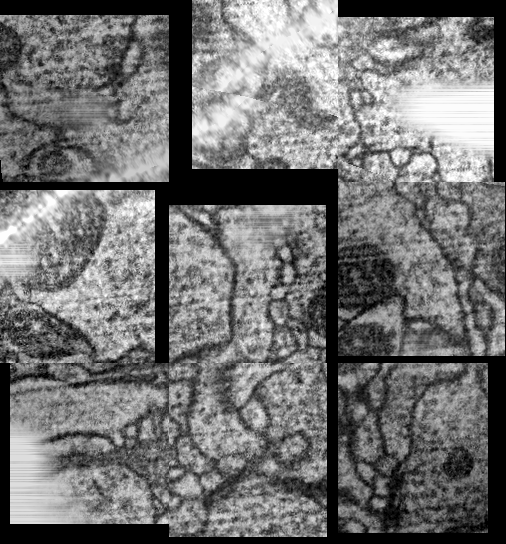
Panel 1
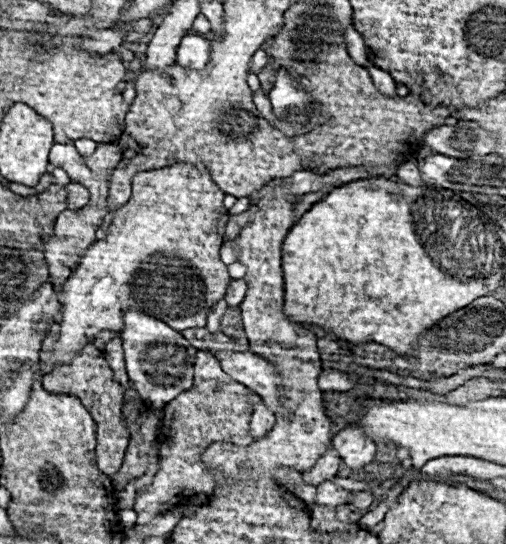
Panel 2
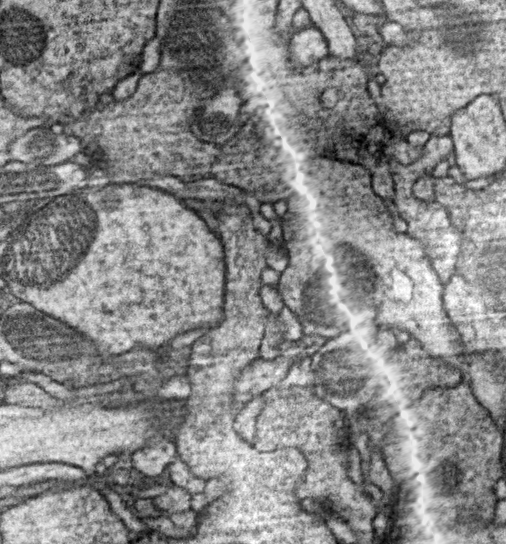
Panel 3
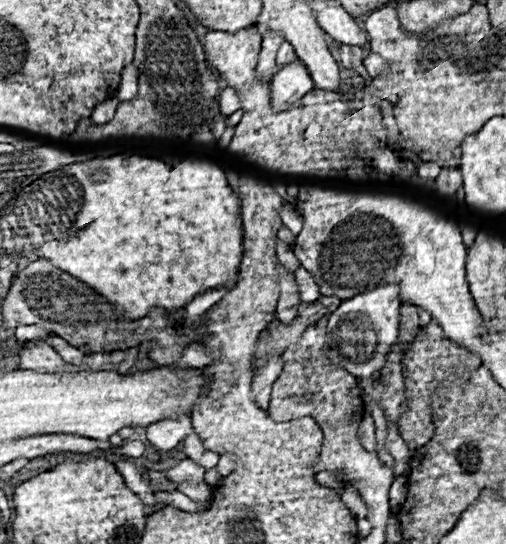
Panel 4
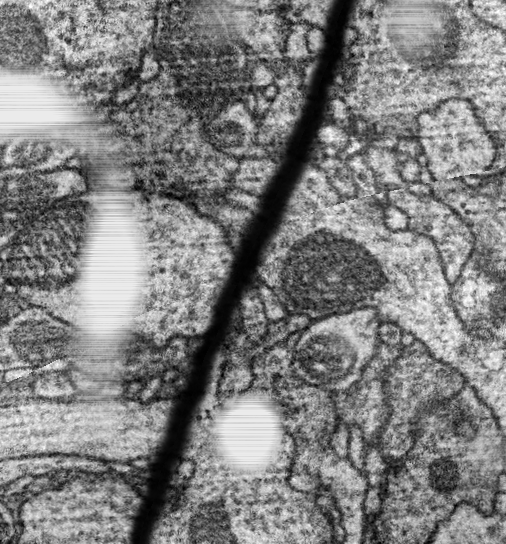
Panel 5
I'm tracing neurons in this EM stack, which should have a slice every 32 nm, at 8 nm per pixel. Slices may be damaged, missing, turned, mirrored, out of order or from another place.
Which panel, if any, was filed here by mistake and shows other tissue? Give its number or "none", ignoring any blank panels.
none

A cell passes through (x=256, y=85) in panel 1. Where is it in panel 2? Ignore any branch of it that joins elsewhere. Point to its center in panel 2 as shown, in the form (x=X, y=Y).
(x=261, y=102)

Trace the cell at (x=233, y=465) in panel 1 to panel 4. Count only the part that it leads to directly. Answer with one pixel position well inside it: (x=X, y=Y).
(x=227, y=464)

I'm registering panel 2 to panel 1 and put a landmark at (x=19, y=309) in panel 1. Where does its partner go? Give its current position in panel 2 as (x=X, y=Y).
(x=493, y=303)

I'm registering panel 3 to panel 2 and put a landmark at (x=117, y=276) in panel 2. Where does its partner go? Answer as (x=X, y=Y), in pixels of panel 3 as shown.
(x=385, y=269)

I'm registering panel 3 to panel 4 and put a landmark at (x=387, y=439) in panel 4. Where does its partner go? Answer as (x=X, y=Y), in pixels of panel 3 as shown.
(x=372, y=470)

